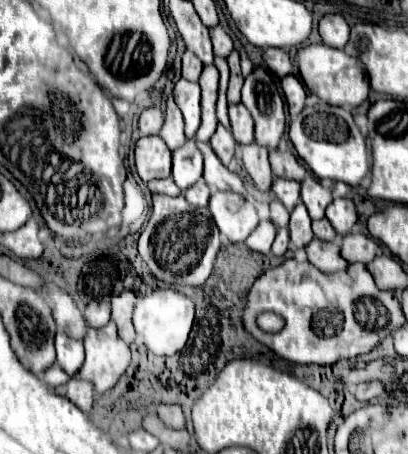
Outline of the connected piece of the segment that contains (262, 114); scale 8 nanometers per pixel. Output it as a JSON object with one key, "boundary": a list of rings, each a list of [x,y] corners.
{"boundary":[[[254,68],[244,80],[242,104],[254,120],[256,144],[268,150],[278,148],[284,134],[284,100],[266,68]]]}

